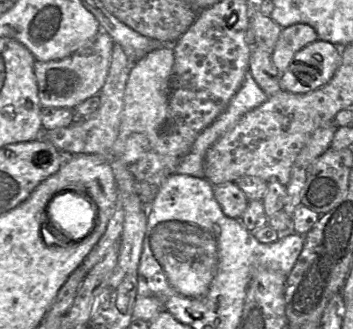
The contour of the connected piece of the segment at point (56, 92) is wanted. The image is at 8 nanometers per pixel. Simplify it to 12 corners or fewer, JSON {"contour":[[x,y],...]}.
{"contour":[[101,30],[66,58],[35,61],[41,106],[73,109],[98,95],[112,37]]}

